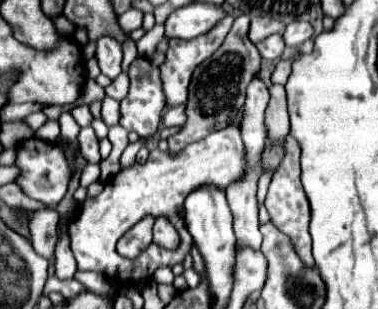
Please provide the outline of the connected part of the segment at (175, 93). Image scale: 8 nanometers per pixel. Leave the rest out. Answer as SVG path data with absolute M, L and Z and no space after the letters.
M229 16L221 24L217 24L211 32L207 32L203 36L197 36L193 40L181 40L181 38L171 38L169 40L165 62L159 66L161 80L163 80L163 92L165 92L165 98L167 98L167 106L169 108L179 106L179 104L185 104L185 100L187 100L187 86L189 86L189 80L191 80L193 70L221 46L221 42L225 40L231 24L233 24L233 18Z

